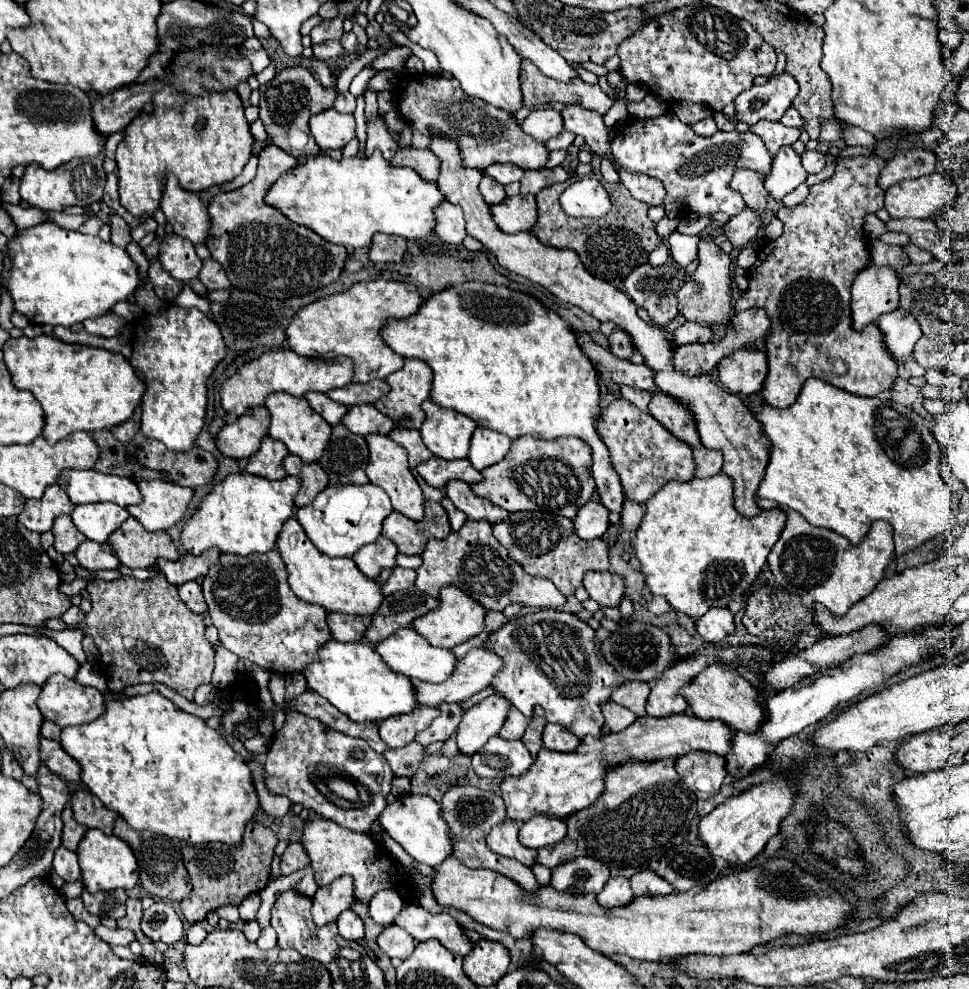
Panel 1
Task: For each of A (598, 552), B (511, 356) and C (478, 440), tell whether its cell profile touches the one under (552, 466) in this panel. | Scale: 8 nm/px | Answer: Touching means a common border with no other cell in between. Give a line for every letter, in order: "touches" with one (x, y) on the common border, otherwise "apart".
A: touches (543, 511)
B: touches (568, 436)
C: touches (501, 460)

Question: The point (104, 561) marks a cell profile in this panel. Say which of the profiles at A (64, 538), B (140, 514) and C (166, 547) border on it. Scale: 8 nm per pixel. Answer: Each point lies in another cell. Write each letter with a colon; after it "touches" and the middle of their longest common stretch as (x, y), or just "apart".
A: touches (79, 545)
B: apart
C: touches (115, 552)

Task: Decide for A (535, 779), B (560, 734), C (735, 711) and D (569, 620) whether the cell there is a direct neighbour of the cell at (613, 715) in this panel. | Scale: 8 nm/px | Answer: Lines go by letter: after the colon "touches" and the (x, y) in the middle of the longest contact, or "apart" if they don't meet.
A: touches (625, 728)
B: apart
C: apart
D: touches (601, 710)

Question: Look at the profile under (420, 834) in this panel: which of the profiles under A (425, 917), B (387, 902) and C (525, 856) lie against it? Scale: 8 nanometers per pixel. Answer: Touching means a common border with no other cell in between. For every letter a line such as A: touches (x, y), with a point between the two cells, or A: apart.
A: apart
B: apart
C: apart

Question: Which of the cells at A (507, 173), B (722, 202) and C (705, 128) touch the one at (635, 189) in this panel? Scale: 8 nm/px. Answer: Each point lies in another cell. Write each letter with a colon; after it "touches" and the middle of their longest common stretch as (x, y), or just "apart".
A: apart
B: touches (651, 177)
C: apart

